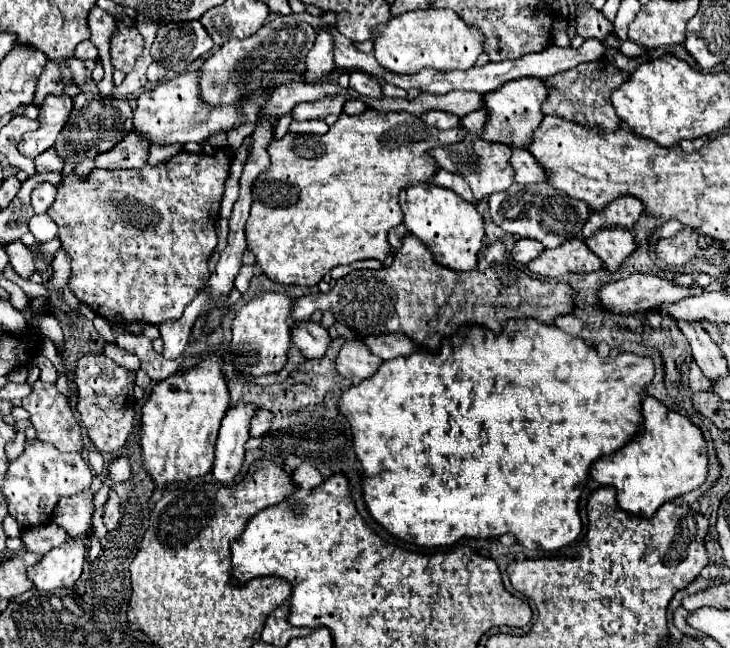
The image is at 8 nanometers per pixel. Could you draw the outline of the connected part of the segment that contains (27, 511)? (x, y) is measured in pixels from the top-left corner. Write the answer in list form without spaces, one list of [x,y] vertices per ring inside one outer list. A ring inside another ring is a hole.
[[[39,440],[27,442],[25,452],[9,464],[3,482],[3,496],[9,516],[13,516],[21,528],[45,524],[51,520],[53,508],[61,496],[71,496],[71,492],[89,488],[91,480],[93,472],[83,456],[59,452],[57,448],[51,448],[51,444],[39,444]]]

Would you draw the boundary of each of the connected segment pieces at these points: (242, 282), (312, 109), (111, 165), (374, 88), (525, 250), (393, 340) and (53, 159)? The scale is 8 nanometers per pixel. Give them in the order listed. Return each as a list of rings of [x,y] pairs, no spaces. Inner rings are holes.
[[[243,266],[241,268],[241,272],[239,272],[239,276],[237,276],[237,284],[235,284],[235,288],[241,292],[241,294],[245,294],[247,292],[247,286],[249,286],[249,282],[251,282],[251,278],[253,278],[253,270],[255,270],[255,266]]]
[[[333,94],[333,96],[325,96],[325,98],[317,100],[317,102],[297,104],[291,114],[295,120],[323,120],[331,126],[343,112],[343,104],[347,100],[349,98],[345,94]]]
[[[129,132],[115,148],[109,152],[103,152],[95,158],[95,168],[101,170],[127,170],[127,168],[141,168],[147,162],[147,144],[135,136],[135,132]]]
[[[353,70],[351,72],[351,88],[359,94],[359,96],[371,96],[371,98],[383,98],[383,90],[379,80],[375,80],[373,76],[367,76],[365,72]]]
[[[517,240],[515,246],[513,246],[513,250],[511,250],[511,258],[517,264],[527,264],[533,258],[537,258],[543,250],[545,250],[543,244],[539,244],[537,240]]]
[[[395,332],[391,336],[363,338],[363,342],[367,344],[367,348],[371,348],[383,360],[391,360],[391,358],[397,358],[397,356],[409,356],[417,350],[417,344],[411,338],[407,338],[399,332]]]
[[[49,148],[47,152],[43,152],[35,158],[35,170],[37,170],[37,174],[61,172],[63,170],[63,160],[57,156],[55,148]]]

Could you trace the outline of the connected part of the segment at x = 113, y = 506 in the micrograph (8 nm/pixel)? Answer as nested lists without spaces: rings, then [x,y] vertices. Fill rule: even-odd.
[[[109,490],[109,498],[103,504],[103,524],[105,528],[115,528],[119,524],[119,496],[115,490]]]

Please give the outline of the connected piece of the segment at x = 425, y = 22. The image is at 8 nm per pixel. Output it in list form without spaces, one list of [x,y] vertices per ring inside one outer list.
[[[417,10],[405,12],[397,18],[391,18],[387,24],[381,24],[373,30],[373,54],[377,62],[395,74],[415,74],[421,68],[435,68],[441,72],[447,70],[467,70],[475,64],[481,54],[483,36],[477,28],[467,28],[459,16],[451,10]]]

